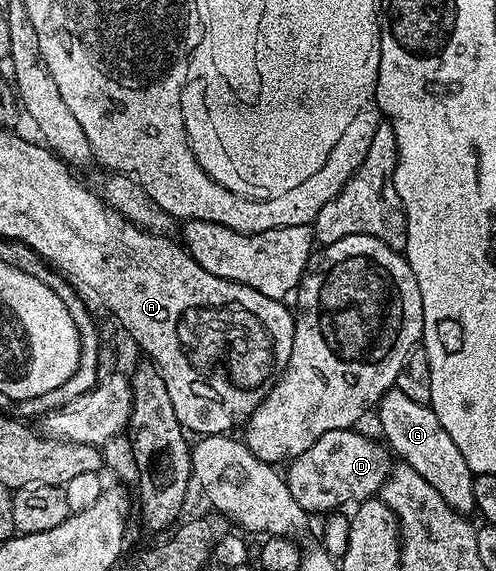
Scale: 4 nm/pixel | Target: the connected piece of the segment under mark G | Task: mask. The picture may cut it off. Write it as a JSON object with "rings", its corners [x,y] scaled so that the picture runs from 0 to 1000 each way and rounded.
{"rings":[[[792,680],[766,699],[760,711],[764,723],[764,744],[772,750],[770,771],[784,781],[786,792],[810,813],[833,818],[849,839],[871,848],[889,870],[923,898],[950,902],[960,897],[958,874],[954,870],[954,846],[958,835],[952,830],[946,811],[938,811],[938,797],[921,790],[921,776],[905,769],[905,755],[889,748],[889,734],[869,716],[867,709],[839,706],[825,699],[808,683]]]}

